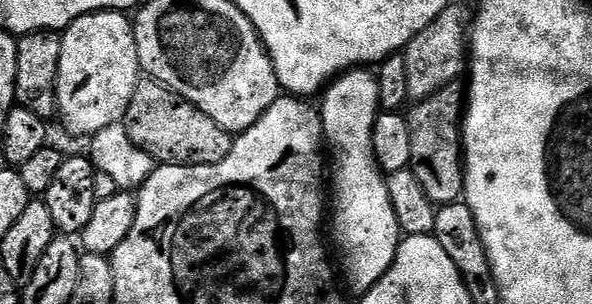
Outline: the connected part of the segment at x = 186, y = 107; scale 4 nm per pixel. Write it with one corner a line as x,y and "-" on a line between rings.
142,79
135,94
131,94
131,106
127,106
123,121
127,134
139,150
143,150
158,165
207,166
218,164
231,154
234,137
220,128
203,110
176,96
170,88
164,88
156,80

